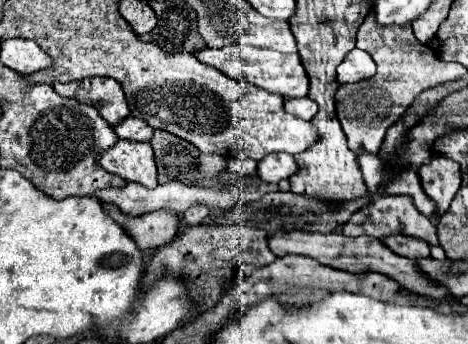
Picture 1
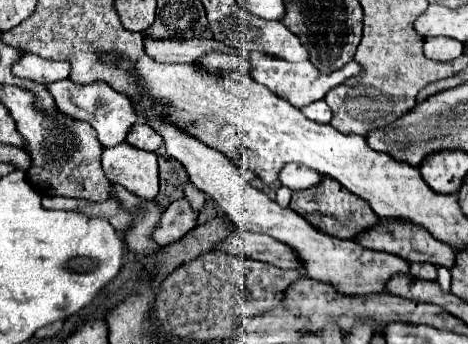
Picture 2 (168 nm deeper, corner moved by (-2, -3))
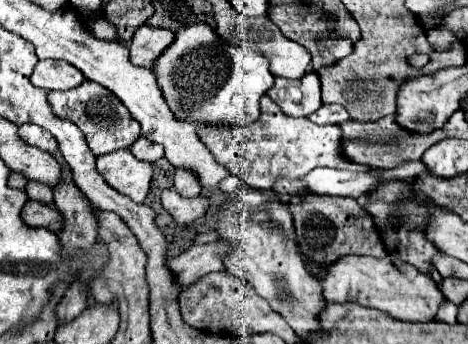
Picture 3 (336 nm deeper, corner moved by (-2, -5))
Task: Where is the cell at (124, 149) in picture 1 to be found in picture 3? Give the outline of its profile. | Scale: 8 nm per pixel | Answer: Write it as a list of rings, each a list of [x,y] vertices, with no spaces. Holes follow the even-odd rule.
[[[129,149],[97,157],[97,171],[119,193],[131,197],[135,203],[143,203],[153,177],[153,165],[139,161]]]

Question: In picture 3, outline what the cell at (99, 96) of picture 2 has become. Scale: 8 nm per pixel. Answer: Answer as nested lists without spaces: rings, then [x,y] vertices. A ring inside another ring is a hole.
[[[83,81],[79,87],[73,87],[67,91],[49,91],[47,99],[49,99],[55,115],[73,121],[83,131],[89,149],[97,157],[105,155],[105,153],[113,153],[117,149],[131,147],[135,137],[141,135],[141,127],[131,117],[129,109],[111,91],[97,85],[95,81]]]

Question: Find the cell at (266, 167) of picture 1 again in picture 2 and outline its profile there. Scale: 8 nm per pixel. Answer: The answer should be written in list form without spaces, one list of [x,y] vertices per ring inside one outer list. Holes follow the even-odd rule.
[[[289,163],[279,173],[279,183],[289,187],[291,191],[311,189],[311,187],[317,187],[321,183],[321,175],[317,171],[307,169],[307,167],[299,167],[297,163]]]

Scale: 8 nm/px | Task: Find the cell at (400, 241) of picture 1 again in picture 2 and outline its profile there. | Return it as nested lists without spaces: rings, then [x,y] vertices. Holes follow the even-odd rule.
[[[411,263],[411,275],[423,281],[437,281],[437,267],[431,263]]]

